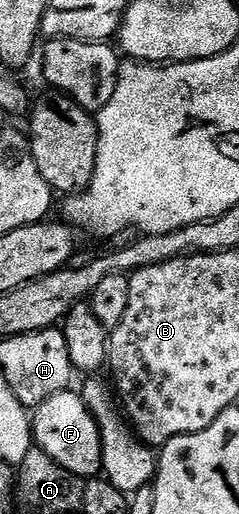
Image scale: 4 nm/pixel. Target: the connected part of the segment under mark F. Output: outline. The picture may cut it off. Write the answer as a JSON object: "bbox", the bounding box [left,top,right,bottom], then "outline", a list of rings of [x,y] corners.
{"bbox":[32,390,103,477],"outline":[[[75,390],[54,393],[40,407],[35,408],[32,420],[32,437],[35,446],[51,457],[62,469],[75,475],[96,477],[101,474],[103,461],[103,443],[100,440],[99,427],[90,409],[83,403],[83,397]]]}

